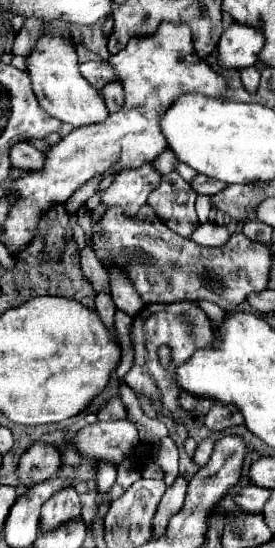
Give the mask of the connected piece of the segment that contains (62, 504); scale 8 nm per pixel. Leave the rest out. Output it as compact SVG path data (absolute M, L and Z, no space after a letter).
M66 488L62 492L56 492L48 502L42 506L40 516L40 528L54 530L66 522L78 520L82 514L82 502L78 498L78 492L74 488Z

